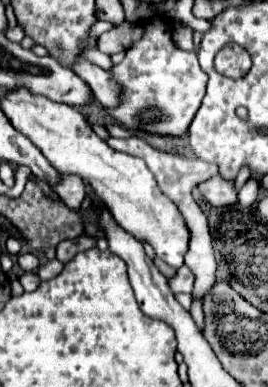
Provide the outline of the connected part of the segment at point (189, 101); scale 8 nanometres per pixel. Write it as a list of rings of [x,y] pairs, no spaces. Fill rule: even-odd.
[[[150,18],[150,24],[144,24],[144,36],[126,50],[126,56],[112,70],[116,82],[122,84],[122,104],[108,114],[130,130],[146,130],[154,134],[182,136],[190,126],[194,114],[198,112],[208,76],[198,66],[196,52],[180,50],[172,42],[170,24],[164,18]]]

